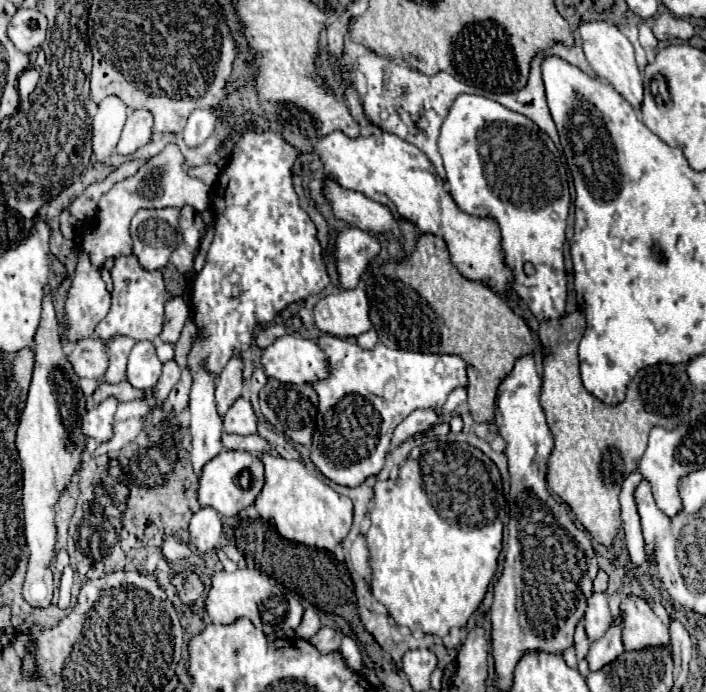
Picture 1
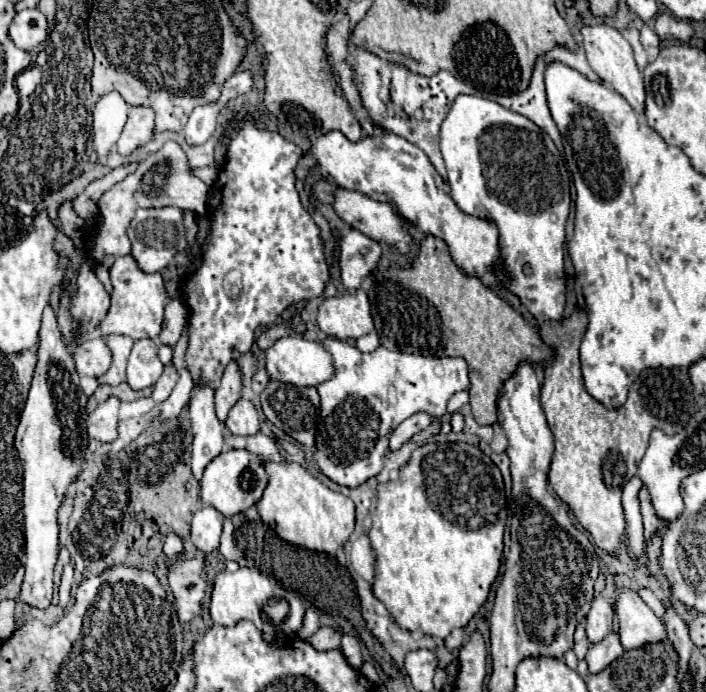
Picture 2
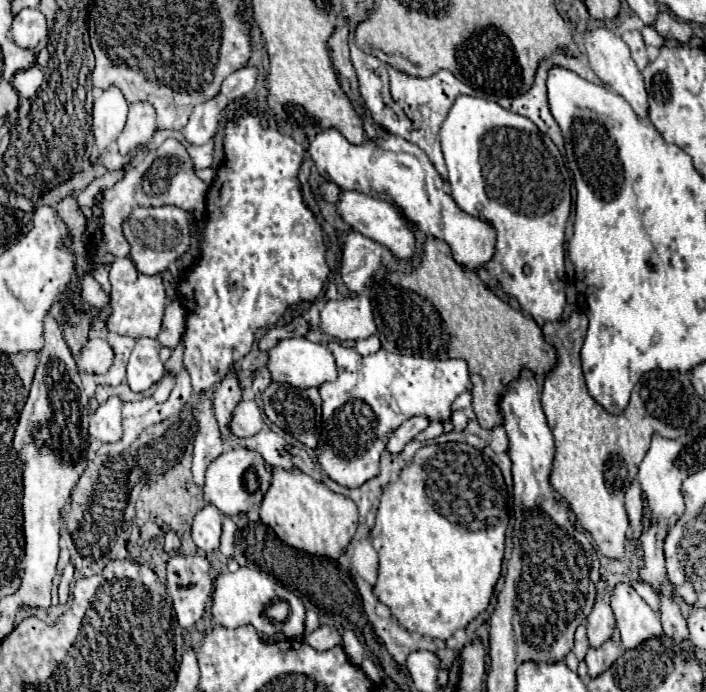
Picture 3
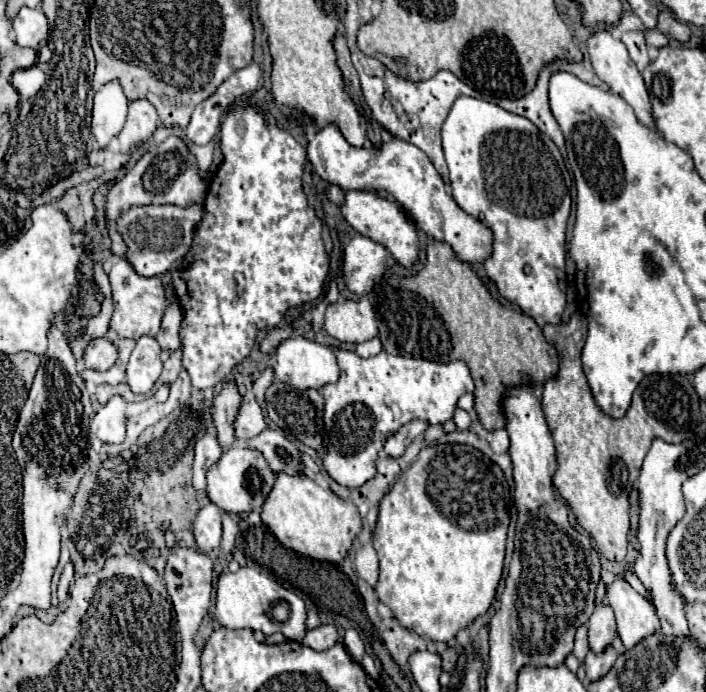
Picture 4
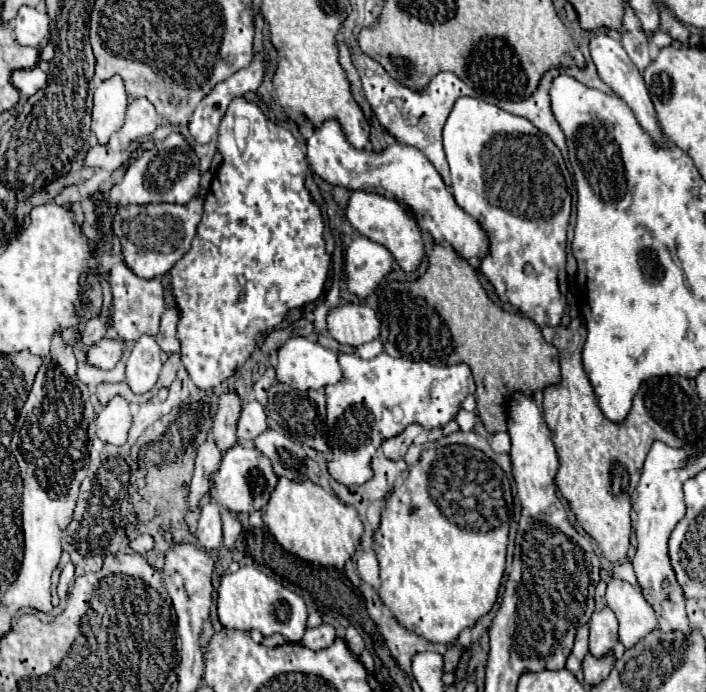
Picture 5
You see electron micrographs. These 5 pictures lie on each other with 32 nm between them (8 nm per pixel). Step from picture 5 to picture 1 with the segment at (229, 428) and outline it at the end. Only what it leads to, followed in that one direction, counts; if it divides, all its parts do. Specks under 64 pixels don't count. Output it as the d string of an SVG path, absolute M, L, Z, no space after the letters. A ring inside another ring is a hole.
M232 358L224 372L220 374L220 384L216 384L216 406L218 414L224 416L228 408L242 396L242 362L240 358Z

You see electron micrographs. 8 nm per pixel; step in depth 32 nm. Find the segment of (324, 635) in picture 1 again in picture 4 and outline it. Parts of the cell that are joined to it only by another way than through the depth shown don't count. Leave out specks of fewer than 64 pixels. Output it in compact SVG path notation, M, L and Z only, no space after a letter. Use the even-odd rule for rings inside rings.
M326 624L326 626L318 626L314 630L308 630L306 636L304 636L304 640L302 640L302 644L310 646L312 650L326 650L332 644L336 644L338 638L340 636L338 636L336 628L330 626L330 624Z

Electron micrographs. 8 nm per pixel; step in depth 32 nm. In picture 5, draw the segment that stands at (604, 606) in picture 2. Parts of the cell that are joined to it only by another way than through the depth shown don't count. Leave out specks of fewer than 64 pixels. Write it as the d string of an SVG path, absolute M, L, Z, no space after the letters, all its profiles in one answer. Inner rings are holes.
M610 608L594 612L590 622L590 654L594 658L610 656L618 642L618 622Z

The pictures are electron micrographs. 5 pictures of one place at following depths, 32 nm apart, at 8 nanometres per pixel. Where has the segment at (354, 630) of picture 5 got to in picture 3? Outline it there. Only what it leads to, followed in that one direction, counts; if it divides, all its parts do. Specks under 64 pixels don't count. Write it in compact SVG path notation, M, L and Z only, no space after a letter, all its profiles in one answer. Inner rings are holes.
M351 630L345 631L341 643L350 661L360 666L363 661L364 649L356 634Z

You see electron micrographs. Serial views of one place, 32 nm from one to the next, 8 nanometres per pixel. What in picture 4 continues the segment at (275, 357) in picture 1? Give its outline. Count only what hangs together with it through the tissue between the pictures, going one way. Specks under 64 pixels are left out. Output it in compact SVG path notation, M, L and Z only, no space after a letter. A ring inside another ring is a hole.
M304 336L284 340L284 344L280 344L280 348L276 348L274 358L276 358L276 364L274 364L276 380L290 384L296 390L308 390L308 388L318 390L326 384L334 384L340 378L340 368L338 368L334 352L318 342L306 340Z

